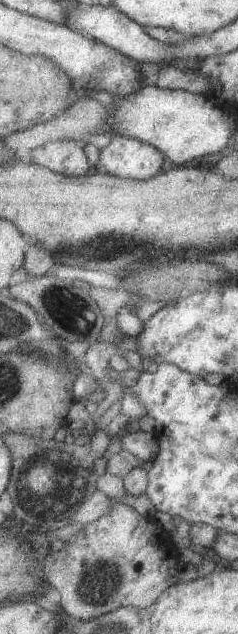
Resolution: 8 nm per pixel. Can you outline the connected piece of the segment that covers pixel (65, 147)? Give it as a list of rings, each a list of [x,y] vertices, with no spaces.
[[[75,140],[48,143],[32,151],[31,161],[69,177],[85,176],[94,169],[82,147]]]

